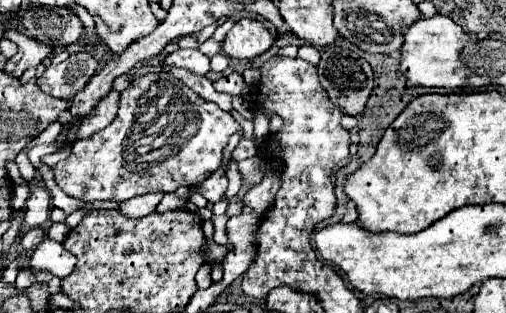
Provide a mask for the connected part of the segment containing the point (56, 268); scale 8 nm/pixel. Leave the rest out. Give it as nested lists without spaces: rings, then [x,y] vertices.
[[[46,238],[32,254],[30,266],[32,270],[50,270],[54,276],[64,278],[74,270],[76,256],[70,254],[60,242]]]

